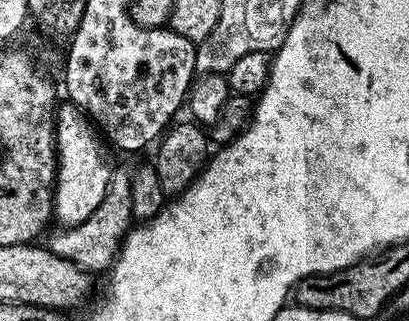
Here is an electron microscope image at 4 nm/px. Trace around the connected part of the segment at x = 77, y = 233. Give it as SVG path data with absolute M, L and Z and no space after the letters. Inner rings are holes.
M113 168L110 175L110 183L106 183L106 195L102 195L102 203L82 219L82 223L71 227L57 228L57 233L46 242L46 248L54 255L74 263L79 269L93 271L92 269L107 270L116 260L116 254L120 252L120 245L124 241L125 234L134 224L134 218L130 211L130 179L131 172L126 168Z

